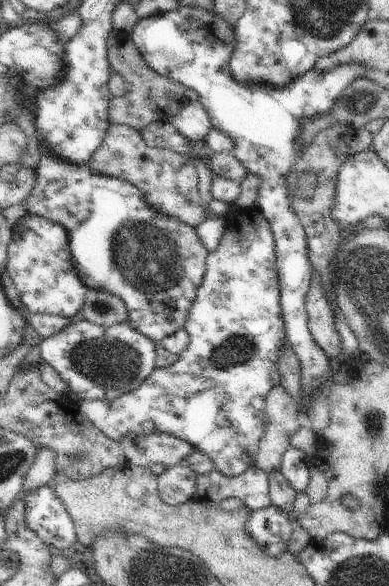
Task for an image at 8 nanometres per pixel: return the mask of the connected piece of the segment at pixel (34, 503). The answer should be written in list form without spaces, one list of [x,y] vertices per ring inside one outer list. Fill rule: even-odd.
[[[50,485],[22,492],[21,495],[25,503],[25,523],[48,546],[53,545],[63,551],[77,541],[73,520]]]

